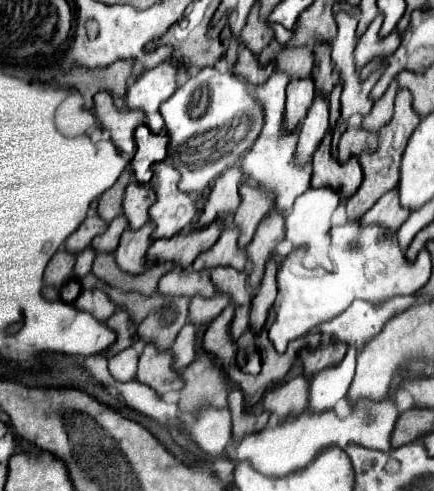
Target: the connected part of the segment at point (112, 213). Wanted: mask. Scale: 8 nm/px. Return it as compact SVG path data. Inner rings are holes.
M125 168L125 172L119 176L119 180L99 198L97 212L99 212L101 218L113 220L115 216L121 214L121 210L123 210L123 194L125 194L125 188L131 182L131 178L133 178L133 170Z

